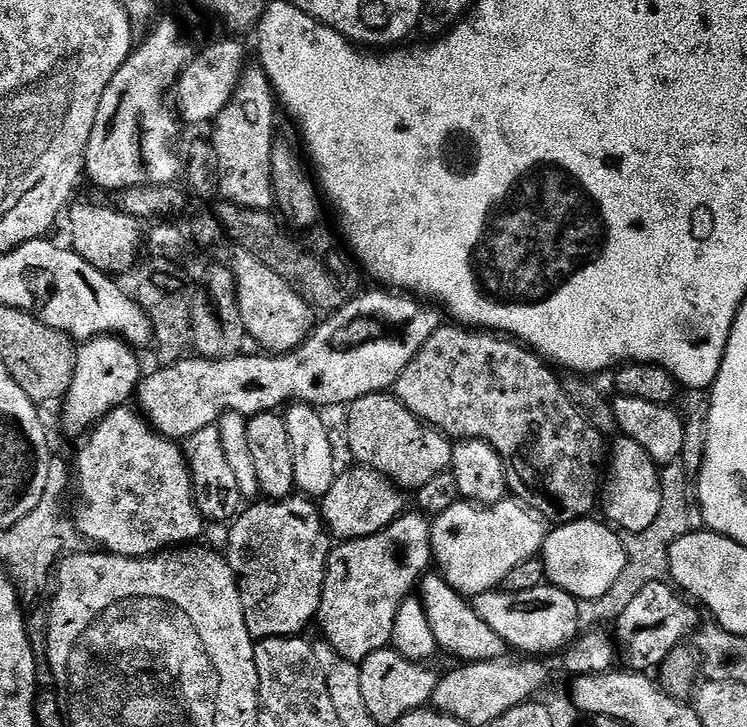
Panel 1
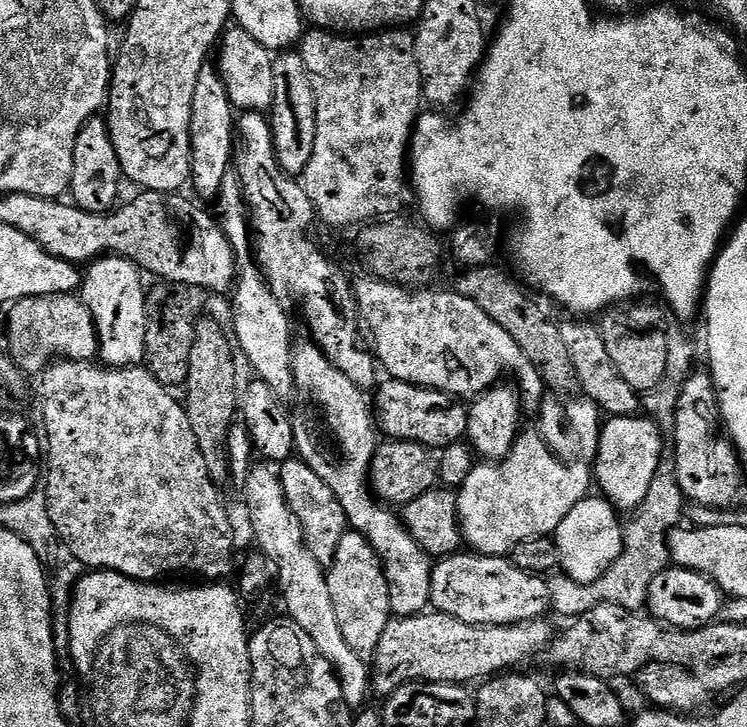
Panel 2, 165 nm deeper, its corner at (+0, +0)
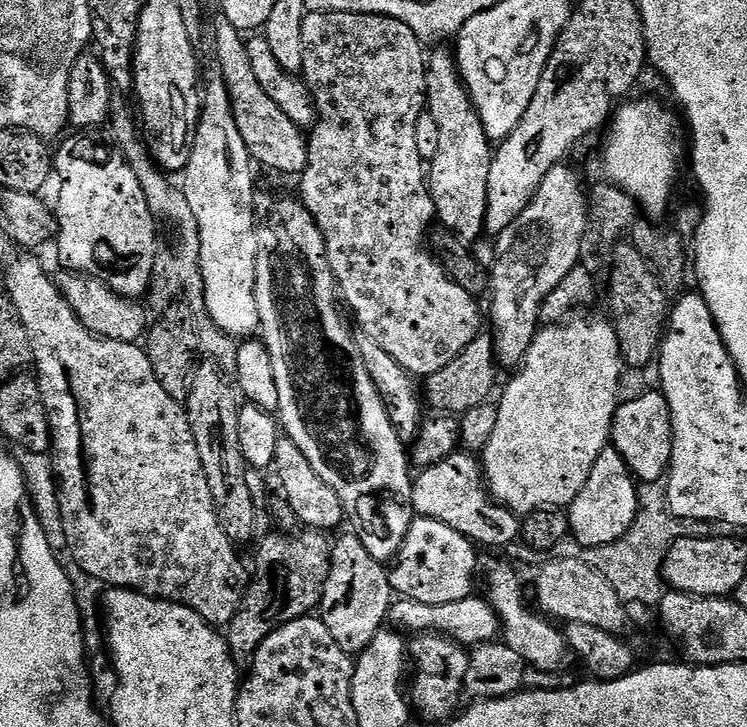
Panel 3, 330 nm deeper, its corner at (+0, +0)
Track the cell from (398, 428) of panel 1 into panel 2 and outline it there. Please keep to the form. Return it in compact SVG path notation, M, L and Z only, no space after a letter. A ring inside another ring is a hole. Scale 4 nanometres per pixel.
M391 378L381 379L374 392L374 412L378 417L379 431L385 437L418 442L433 450L457 444L467 437L468 408L460 404L463 403L459 399L444 392Z

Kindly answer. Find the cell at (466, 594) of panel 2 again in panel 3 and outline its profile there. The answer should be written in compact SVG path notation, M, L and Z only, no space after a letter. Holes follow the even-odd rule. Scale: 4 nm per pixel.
M416 516L410 522L410 530L406 530L406 542L401 546L395 560L391 561L388 587L397 597L414 602L426 602L426 606L446 606L446 602L462 602L477 591L476 552L478 552L477 545L462 534L458 534L458 530L450 530L446 522Z

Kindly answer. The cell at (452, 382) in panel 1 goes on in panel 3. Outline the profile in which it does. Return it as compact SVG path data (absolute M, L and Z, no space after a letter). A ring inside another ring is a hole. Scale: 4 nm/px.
M316 11L308 12L302 22L302 76L312 94L317 119L308 136L306 170L298 177L298 199L314 218L322 234L332 277L336 279L336 287L346 308L348 303L353 318L360 323L359 331L374 338L374 342L378 342L378 346L382 346L382 350L386 350L386 354L390 354L390 358L394 358L398 366L402 366L416 378L427 378L430 374L442 370L442 366L450 366L450 362L454 362L454 358L458 358L458 354L462 354L462 350L466 350L466 346L470 346L470 342L474 342L474 338L482 332L480 308L476 305L477 297L453 280L435 255L432 257L430 253L424 252L424 235L428 232L428 223L436 220L436 207L428 189L426 161L419 156L416 144L417 122L425 113L426 106L426 52L423 52L422 47L424 46L420 37L414 34L410 26L389 16L366 15L361 12Z

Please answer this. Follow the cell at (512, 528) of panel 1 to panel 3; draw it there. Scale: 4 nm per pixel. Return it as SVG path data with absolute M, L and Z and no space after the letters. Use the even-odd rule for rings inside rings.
M588 310L577 311L559 322L549 323L537 331L531 346L526 350L524 361L513 375L517 376L505 386L504 397L498 400L498 418L494 422L494 434L490 434L490 442L484 447L482 453L484 478L493 501L497 504L503 504L504 507L521 518L543 508L564 510L572 505L574 498L578 498L578 494L582 494L582 486L586 486L586 482L590 478L590 470L594 470L594 462L598 462L598 454L602 454L602 450L609 447L610 444L612 419L616 417L618 407L616 395L620 392L620 368L622 369L618 334L616 333L616 325L611 319L603 320L596 312L584 311Z

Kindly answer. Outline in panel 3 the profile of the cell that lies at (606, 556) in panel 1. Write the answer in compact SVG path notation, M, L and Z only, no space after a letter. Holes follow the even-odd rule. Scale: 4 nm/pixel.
M604 448L598 462L594 462L594 470L590 470L586 486L582 486L582 494L567 509L571 539L578 541L581 549L601 548L621 540L634 522L637 507L638 484L631 470L616 448Z

